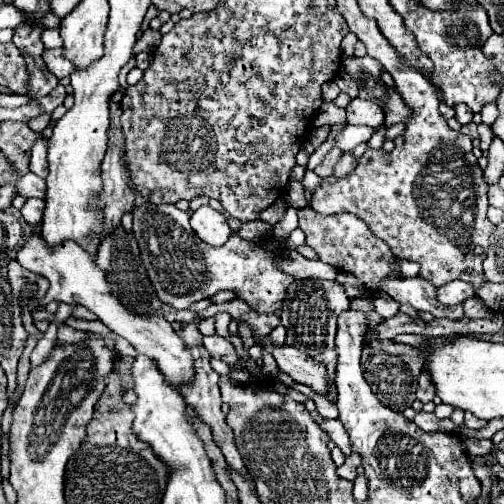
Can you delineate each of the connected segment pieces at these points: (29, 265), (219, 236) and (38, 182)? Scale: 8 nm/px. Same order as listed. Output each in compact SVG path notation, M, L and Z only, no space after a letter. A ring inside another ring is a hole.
M37 224L31 230L29 240L17 250L17 262L21 266L25 266L27 270L45 276L51 282L45 298L41 300L41 304L37 306L36 310L43 310L53 300L65 302L65 304L73 304L73 306L85 306L91 312L95 312L99 316L99 320L111 332L115 332L115 334L123 336L125 340L129 340L139 354L145 354L151 360L155 360L157 368L163 372L165 378L173 380L173 384L181 386L183 382L189 382L193 378L193 356L191 356L189 348L185 346L185 342L171 328L171 324L165 318L137 316L137 314L129 312L113 296L111 284L109 284L105 272L95 264L95 258L89 256L79 244L65 242L65 244L59 244L57 248L49 248L45 244L43 236L41 236L41 224Z
M201 206L191 216L191 228L195 234L207 242L209 246L221 246L231 236L231 228L225 220L225 216L211 206Z
M29 172L17 178L17 194L25 198L45 198L45 180Z

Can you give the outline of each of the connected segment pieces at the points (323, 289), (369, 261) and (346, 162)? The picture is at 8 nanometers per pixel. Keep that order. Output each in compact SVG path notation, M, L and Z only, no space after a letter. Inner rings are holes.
M295 280L287 292L281 306L281 324L287 330L287 344L299 348L307 356L327 366L329 376L333 378L337 352L335 352L335 334L337 334L337 316L339 316L339 284L329 280Z
M307 206L299 212L299 224L307 236L305 244L317 252L319 260L335 266L341 272L349 272L349 274L357 276L369 290L377 292L377 284L383 278L401 276L393 268L395 256L393 256L391 248L381 238L373 236L373 232L367 228L367 224L361 218L357 218L353 214L321 216L321 214L313 212L311 206Z
M343 152L341 160L335 164L335 172L333 172L333 176L337 176L337 178L343 178L343 176L351 174L355 166L357 166L357 160L353 158L353 152Z

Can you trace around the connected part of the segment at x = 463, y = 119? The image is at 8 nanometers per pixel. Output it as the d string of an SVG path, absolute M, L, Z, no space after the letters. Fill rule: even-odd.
M455 104L455 120L459 124L471 124L473 120L473 112L467 104Z

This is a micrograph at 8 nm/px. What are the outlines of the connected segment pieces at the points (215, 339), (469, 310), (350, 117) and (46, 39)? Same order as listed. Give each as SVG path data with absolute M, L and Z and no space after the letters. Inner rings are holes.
M217 334L213 336L203 336L203 346L207 348L207 352L213 356L213 358L221 358L225 354L231 354L235 352L233 344L227 340L227 338L221 338Z
M477 297L471 298L471 300L465 300L463 302L463 308L465 308L465 316L470 319L485 318L489 312L486 306L483 306L481 300L477 300Z
M353 98L351 104L347 106L347 122L349 124L365 124L371 128L379 128L383 126L385 114L381 110L381 106L377 106L371 100L361 100L361 98Z
M45 30L43 32L43 44L45 44L45 48L61 48L63 40L61 40L57 30Z

